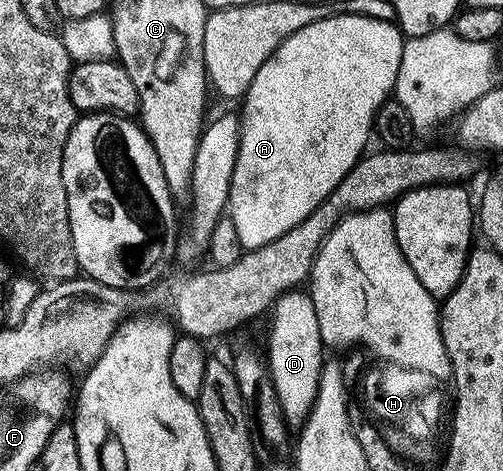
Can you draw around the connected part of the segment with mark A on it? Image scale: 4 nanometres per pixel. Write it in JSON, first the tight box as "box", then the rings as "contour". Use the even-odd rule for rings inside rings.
{"box":[227,16,405,249],"contour":[[[328,16],[319,22],[311,22],[311,26],[303,26],[303,30],[295,30],[281,43],[281,47],[267,58],[267,62],[255,74],[255,78],[249,86],[248,98],[242,99],[241,112],[239,111],[239,129],[237,157],[235,168],[229,186],[229,203],[227,205],[228,219],[235,222],[235,230],[239,233],[239,242],[242,249],[258,248],[275,238],[279,234],[287,234],[291,226],[299,226],[307,214],[311,214],[326,200],[339,186],[339,182],[345,175],[357,165],[363,153],[366,151],[365,143],[369,140],[369,134],[374,131],[374,116],[381,104],[390,99],[396,86],[396,75],[399,74],[400,59],[403,55],[405,40],[403,33],[396,23],[388,24],[375,18],[363,18],[362,16]]]}

